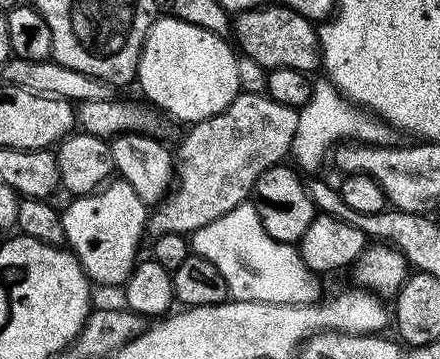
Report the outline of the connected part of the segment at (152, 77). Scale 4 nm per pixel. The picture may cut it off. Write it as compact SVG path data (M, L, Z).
M157 16L156 22L150 27L150 31L144 40L142 55L138 63L136 81L140 89L145 93L147 100L157 110L169 113L180 121L195 123L202 119L210 119L218 115L226 107L230 107L232 100L241 93L238 83L238 53L231 44L227 45L224 37L214 35L202 27L194 27L190 23L182 23L173 17Z

